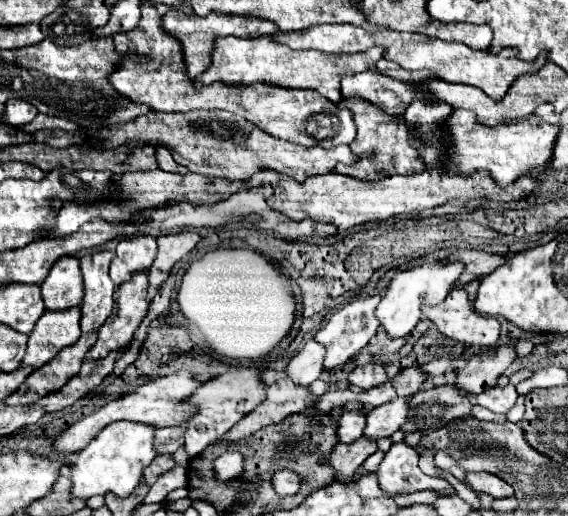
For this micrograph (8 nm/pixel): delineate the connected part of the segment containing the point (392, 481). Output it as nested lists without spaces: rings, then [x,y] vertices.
[[[404,442],[392,444],[390,452],[384,456],[376,470],[378,484],[388,494],[410,494],[420,490],[434,490],[451,496],[456,494],[446,480],[430,478],[418,468],[418,454]]]

